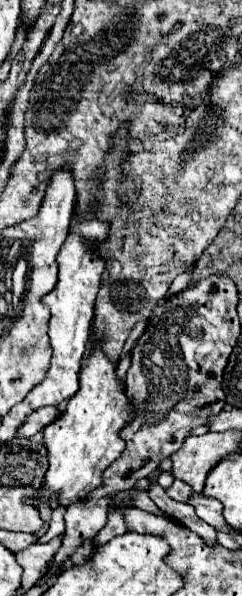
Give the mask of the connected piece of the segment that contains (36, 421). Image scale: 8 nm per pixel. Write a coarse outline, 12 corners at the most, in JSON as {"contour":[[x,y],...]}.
{"contour":[[56,407],[32,411],[18,435],[32,437],[54,421]]}

